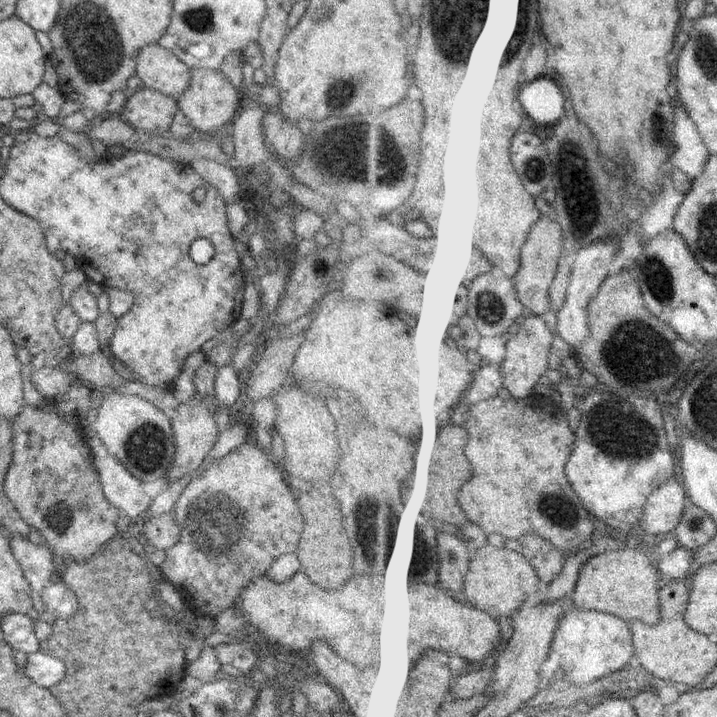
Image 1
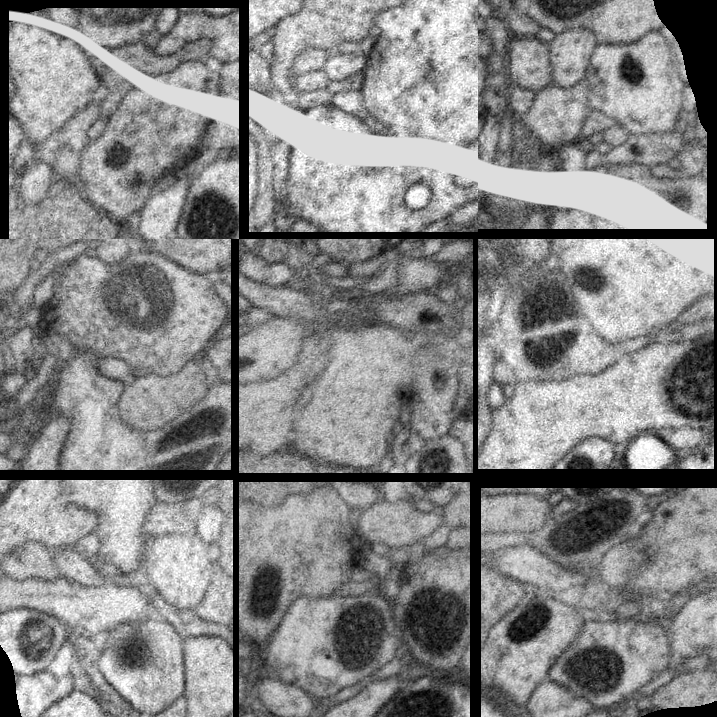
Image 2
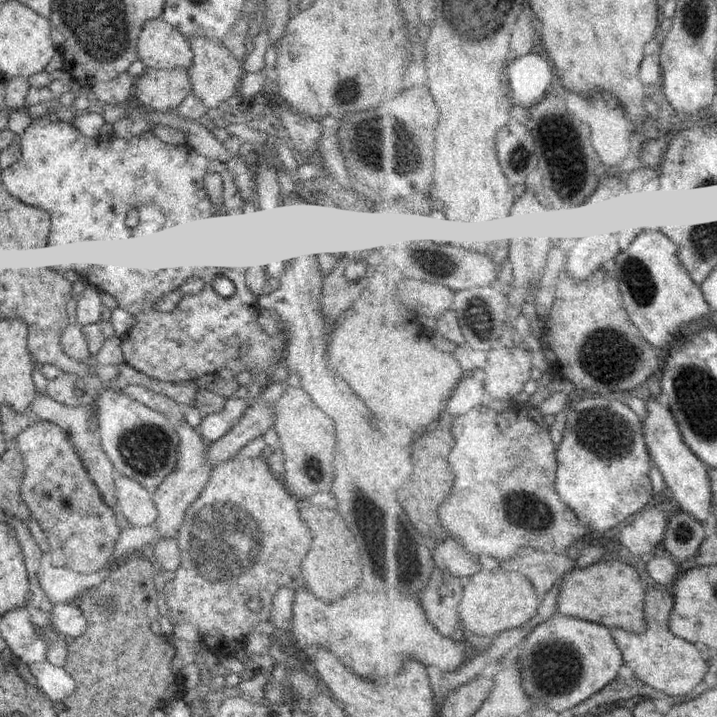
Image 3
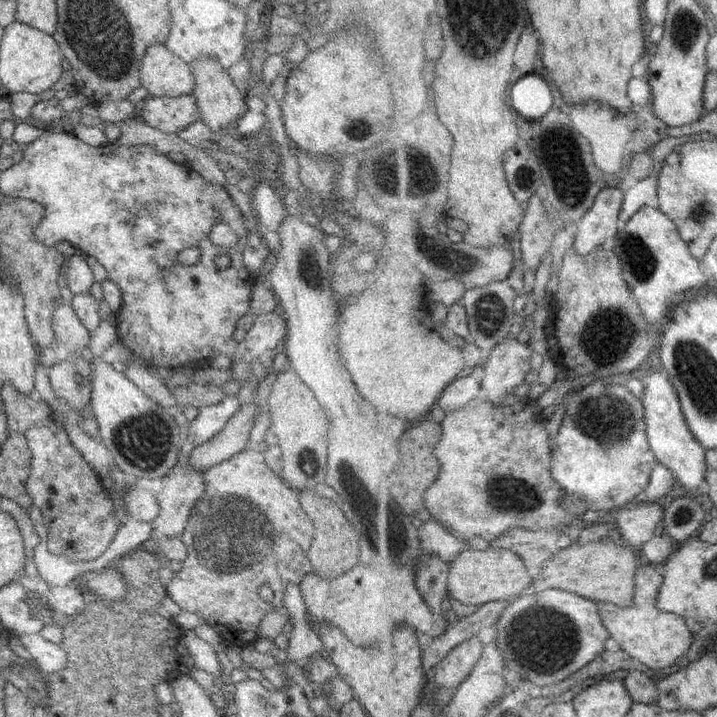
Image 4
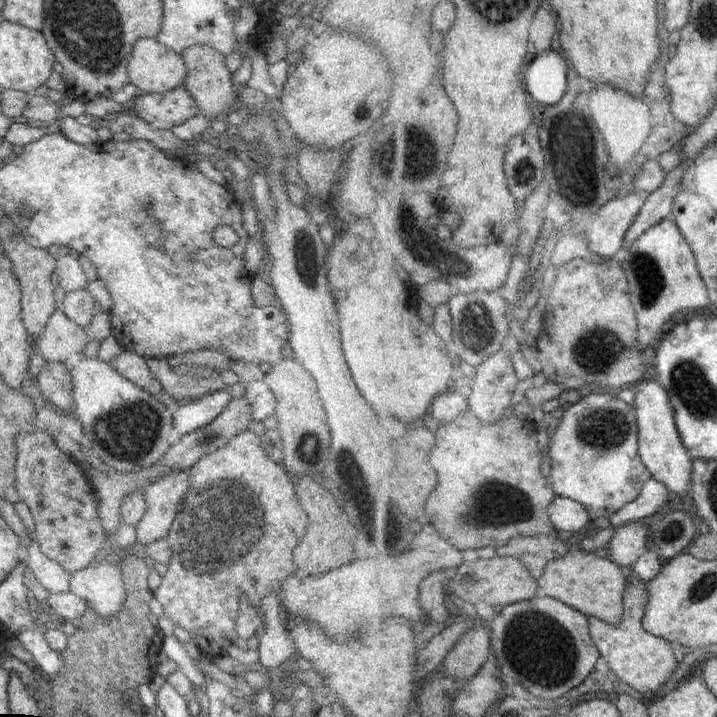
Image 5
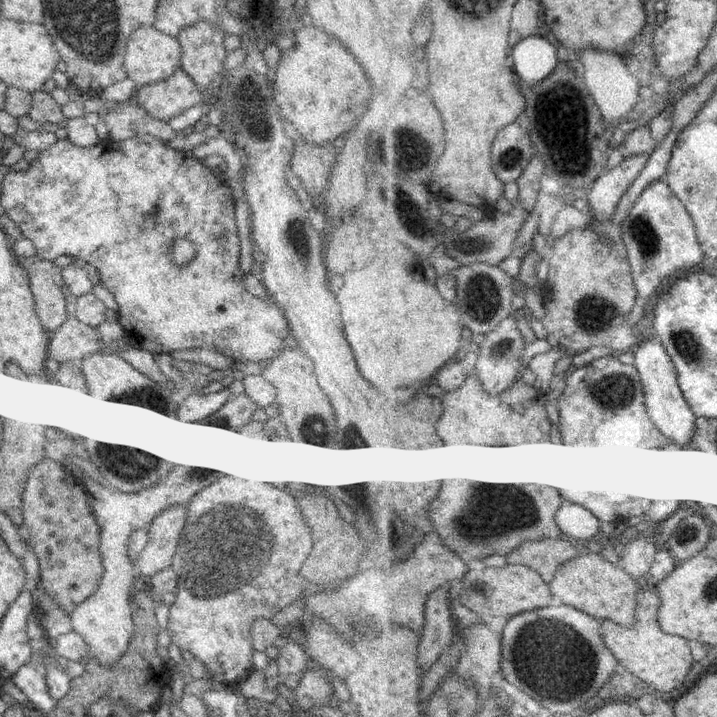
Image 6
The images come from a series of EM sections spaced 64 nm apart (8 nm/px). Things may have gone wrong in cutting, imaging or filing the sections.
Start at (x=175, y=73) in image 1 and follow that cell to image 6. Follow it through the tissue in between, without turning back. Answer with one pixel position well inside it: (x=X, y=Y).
(x=150, y=57)

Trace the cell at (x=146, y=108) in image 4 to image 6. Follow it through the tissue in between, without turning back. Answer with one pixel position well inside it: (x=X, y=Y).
(x=165, y=101)

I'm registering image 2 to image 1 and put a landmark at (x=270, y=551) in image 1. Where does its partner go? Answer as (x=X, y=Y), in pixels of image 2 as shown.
(x=133, y=354)

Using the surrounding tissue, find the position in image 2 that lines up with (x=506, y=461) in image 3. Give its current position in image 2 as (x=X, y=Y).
(x=304, y=545)

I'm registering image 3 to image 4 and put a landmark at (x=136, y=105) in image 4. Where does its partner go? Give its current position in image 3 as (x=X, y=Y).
(x=129, y=82)

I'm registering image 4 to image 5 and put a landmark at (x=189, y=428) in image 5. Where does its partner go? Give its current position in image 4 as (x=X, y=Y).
(x=195, y=441)

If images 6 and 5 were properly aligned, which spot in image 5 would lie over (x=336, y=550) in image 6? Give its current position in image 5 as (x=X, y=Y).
(x=330, y=535)

